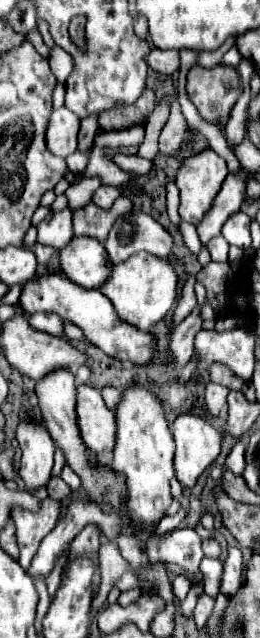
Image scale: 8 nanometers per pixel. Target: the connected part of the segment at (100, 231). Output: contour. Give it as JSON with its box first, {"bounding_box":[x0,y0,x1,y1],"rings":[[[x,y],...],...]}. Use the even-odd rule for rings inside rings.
{"bounding_box":[73,200,133,242],"rings":[[[117,200],[109,210],[101,210],[97,208],[93,202],[87,202],[83,208],[73,210],[73,228],[77,236],[89,236],[95,238],[99,242],[105,240],[105,236],[109,234],[113,222],[125,214],[129,214],[133,210],[133,202],[131,200]]]}

